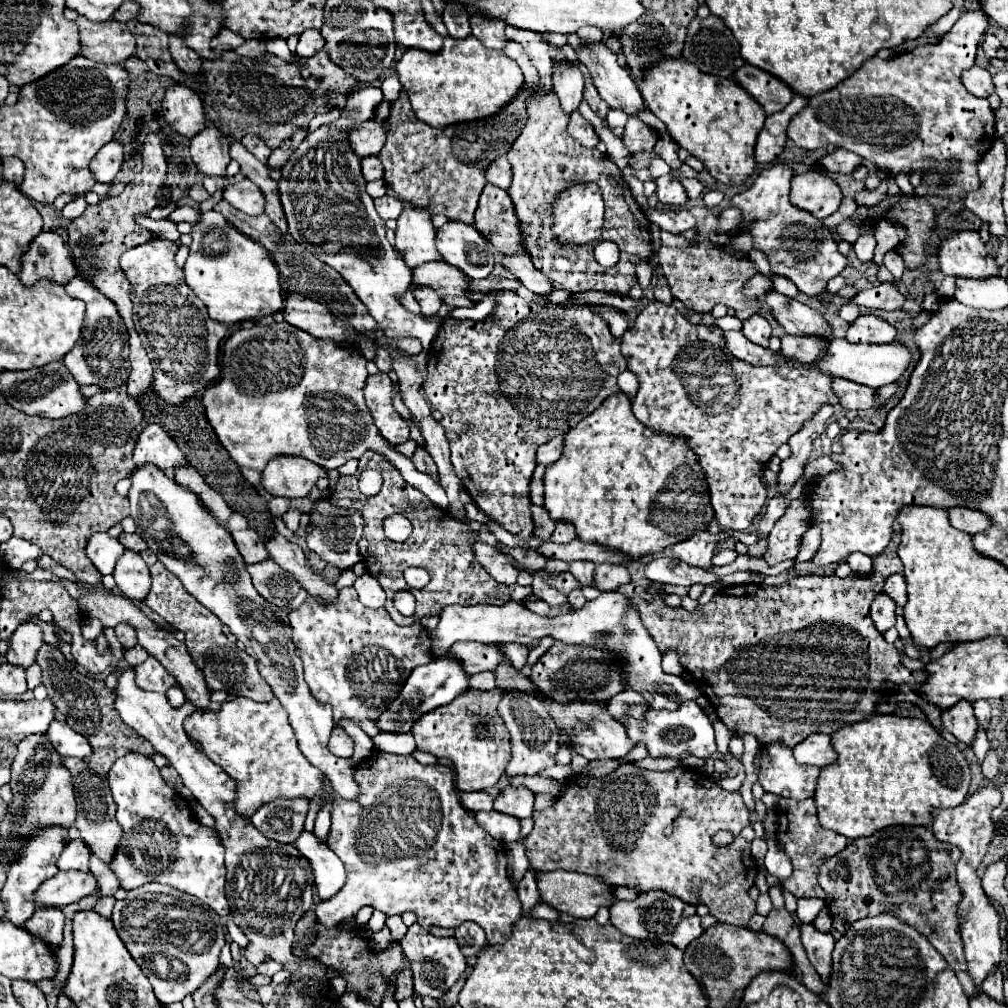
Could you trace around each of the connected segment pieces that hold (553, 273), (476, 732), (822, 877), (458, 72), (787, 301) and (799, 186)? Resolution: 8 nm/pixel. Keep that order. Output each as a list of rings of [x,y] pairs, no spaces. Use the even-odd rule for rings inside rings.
[[[549,93],[545,99],[531,97],[527,115],[529,121],[523,127],[521,135],[515,139],[511,151],[507,153],[507,159],[513,167],[513,183],[509,187],[509,195],[517,205],[517,217],[523,223],[521,229],[525,231],[525,245],[529,247],[533,265],[555,283],[555,289],[567,289],[571,293],[595,289],[627,295],[631,285],[635,283],[635,269],[631,257],[639,255],[643,259],[649,259],[651,255],[651,223],[643,215],[643,209],[639,207],[631,191],[621,181],[621,169],[599,149],[583,147],[573,141],[573,137],[569,137],[569,115],[561,111],[553,93]],[[581,181],[595,181],[603,191],[605,225],[601,239],[617,243],[621,251],[621,257],[613,267],[601,267],[595,261],[591,243],[585,247],[559,247],[559,243],[553,243],[553,235],[549,231],[549,203],[553,201],[553,195],[557,191],[565,189],[569,183]]]
[[[469,689],[465,695],[453,699],[453,703],[441,705],[425,713],[417,723],[413,723],[413,737],[419,751],[427,751],[435,757],[445,757],[455,763],[457,787],[459,791],[485,791],[493,787],[505,773],[511,759],[509,733],[503,719],[497,715],[501,691],[477,691]]]
[[[893,825],[875,831],[871,837],[853,839],[819,869],[819,885],[827,893],[827,907],[833,917],[833,927],[839,933],[845,933],[857,919],[889,911],[927,935],[931,945],[957,973],[969,997],[979,993],[979,987],[969,979],[963,943],[957,931],[955,909],[961,901],[961,891],[955,879],[957,857],[961,857],[957,847],[937,841],[935,835],[923,825]]]
[[[447,35],[439,53],[407,49],[395,69],[417,119],[431,127],[447,127],[449,123],[489,117],[509,103],[523,85],[519,65],[505,53],[487,49],[475,35],[465,39],[451,39]]]
[[[769,289],[765,293],[765,305],[771,309],[773,317],[789,335],[825,335],[831,337],[831,327],[823,315],[805,303],[799,303],[787,295]]]
[[[813,165],[809,171],[793,177],[791,199],[797,203],[797,207],[825,219],[839,209],[843,191],[831,177],[825,175],[823,169]]]

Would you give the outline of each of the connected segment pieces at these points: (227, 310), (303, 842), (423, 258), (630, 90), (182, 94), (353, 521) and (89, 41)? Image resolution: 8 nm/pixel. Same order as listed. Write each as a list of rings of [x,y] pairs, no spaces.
[[[217,211],[203,213],[203,219],[193,227],[191,235],[191,253],[183,267],[183,273],[187,285],[205,303],[211,319],[235,325],[247,319],[273,315],[283,309],[279,271],[265,247],[241,235]]]
[[[301,831],[295,847],[305,855],[313,867],[315,887],[321,901],[331,899],[345,885],[345,869],[341,859],[329,849],[325,841],[315,837],[313,831]]]
[[[405,209],[397,219],[395,239],[397,249],[411,269],[419,267],[421,263],[441,259],[435,245],[435,229],[425,211]]]
[[[593,43],[589,49],[577,53],[579,61],[589,69],[593,83],[603,101],[611,109],[621,109],[629,117],[639,117],[645,109],[645,101],[631,79],[629,71],[617,63],[617,57],[605,47],[605,43]]]
[[[179,83],[167,89],[163,99],[163,115],[167,123],[173,127],[173,131],[189,139],[201,127],[205,127],[205,121],[207,121],[199,95],[193,89]]]
[[[321,499],[315,503],[315,509],[309,513],[309,517],[317,529],[307,535],[307,547],[315,551],[323,561],[327,561],[327,565],[331,565],[337,571],[345,571],[361,561],[361,555],[357,555],[357,539],[361,537],[363,531],[361,513],[333,507],[327,499]]]
[[[79,15],[75,21],[81,35],[83,57],[89,57],[97,63],[123,63],[137,49],[135,39],[125,23],[115,19],[93,23],[83,15]]]

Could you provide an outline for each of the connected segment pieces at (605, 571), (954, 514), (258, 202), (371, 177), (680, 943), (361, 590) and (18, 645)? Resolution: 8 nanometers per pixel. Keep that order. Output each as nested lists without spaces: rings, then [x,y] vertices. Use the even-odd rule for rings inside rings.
[[[597,565],[595,567],[595,587],[601,591],[613,591],[619,585],[629,583],[629,573],[625,565]]]
[[[951,507],[949,521],[953,523],[955,529],[965,531],[969,535],[977,535],[981,531],[987,531],[991,525],[989,515],[985,515],[979,509],[969,509],[969,507]]]
[[[241,179],[223,189],[223,199],[227,199],[233,207],[247,215],[263,215],[265,213],[265,195],[261,189],[249,179]]]
[[[377,157],[361,159],[361,169],[363,169],[365,181],[377,181],[383,177],[383,167],[381,167],[381,161]]]
[[[693,915],[693,917],[685,917],[679,925],[677,925],[677,929],[675,929],[675,933],[673,933],[673,943],[675,943],[675,947],[679,947],[679,949],[685,949],[693,939],[697,939],[699,935],[703,933],[703,927],[701,927],[701,917],[699,915]]]
[[[365,573],[365,575],[357,577],[357,581],[355,581],[353,587],[357,589],[359,601],[365,607],[371,607],[371,609],[383,607],[383,603],[385,603],[387,597],[385,597],[385,591],[383,591],[383,587],[379,585],[379,581],[375,577],[371,577],[369,573]]]
[[[21,623],[9,637],[9,649],[5,659],[13,665],[29,667],[43,643],[43,633],[35,623]]]

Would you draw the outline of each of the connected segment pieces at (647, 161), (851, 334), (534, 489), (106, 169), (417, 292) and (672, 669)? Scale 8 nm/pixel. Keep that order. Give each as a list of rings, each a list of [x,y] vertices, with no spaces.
[[[641,151],[641,153],[635,153],[635,155],[631,155],[631,159],[629,159],[629,165],[631,165],[633,169],[641,171],[641,169],[649,169],[653,159],[655,159],[655,153],[653,153],[653,151]]]
[[[861,315],[851,323],[847,331],[849,343],[893,343],[895,341],[895,327],[883,321],[877,315]]]
[[[537,467],[535,473],[533,473],[531,491],[529,491],[533,503],[537,503],[537,497],[543,497],[543,473],[545,473],[545,467]]]
[[[113,139],[101,151],[93,157],[93,173],[97,175],[97,181],[101,183],[111,183],[113,177],[119,173],[123,165],[123,143]]]
[[[415,287],[413,289],[413,295],[415,295],[417,303],[421,305],[421,311],[423,311],[425,317],[427,315],[435,315],[439,311],[441,297],[437,295],[435,289],[431,289],[431,287]]]
[[[669,651],[662,656],[662,668],[667,674],[681,675],[683,673],[683,667],[681,667],[675,651]]]

